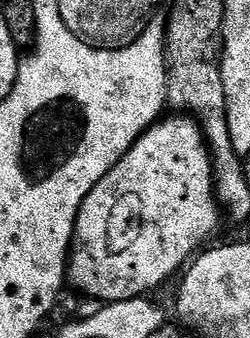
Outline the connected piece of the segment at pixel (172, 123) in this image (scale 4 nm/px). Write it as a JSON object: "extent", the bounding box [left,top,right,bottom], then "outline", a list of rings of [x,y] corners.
{"extent":[66,116,222,303],"outline":[[[171,116],[149,127],[80,205],[66,273],[77,286],[72,285],[84,297],[93,297],[96,303],[151,294],[151,289],[170,280],[176,272],[179,274],[193,260],[194,254],[209,244],[207,241],[220,225],[222,210],[216,200],[212,154],[204,140],[204,131],[191,116]]]}

